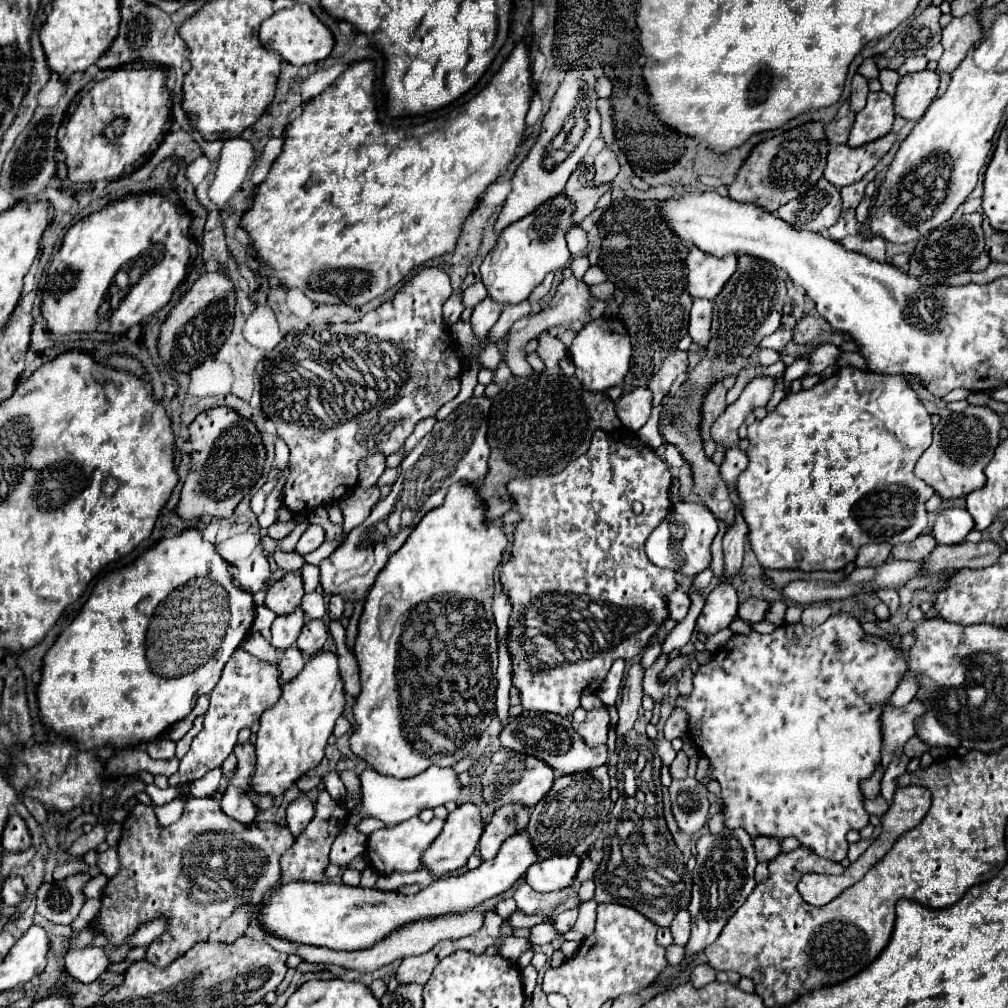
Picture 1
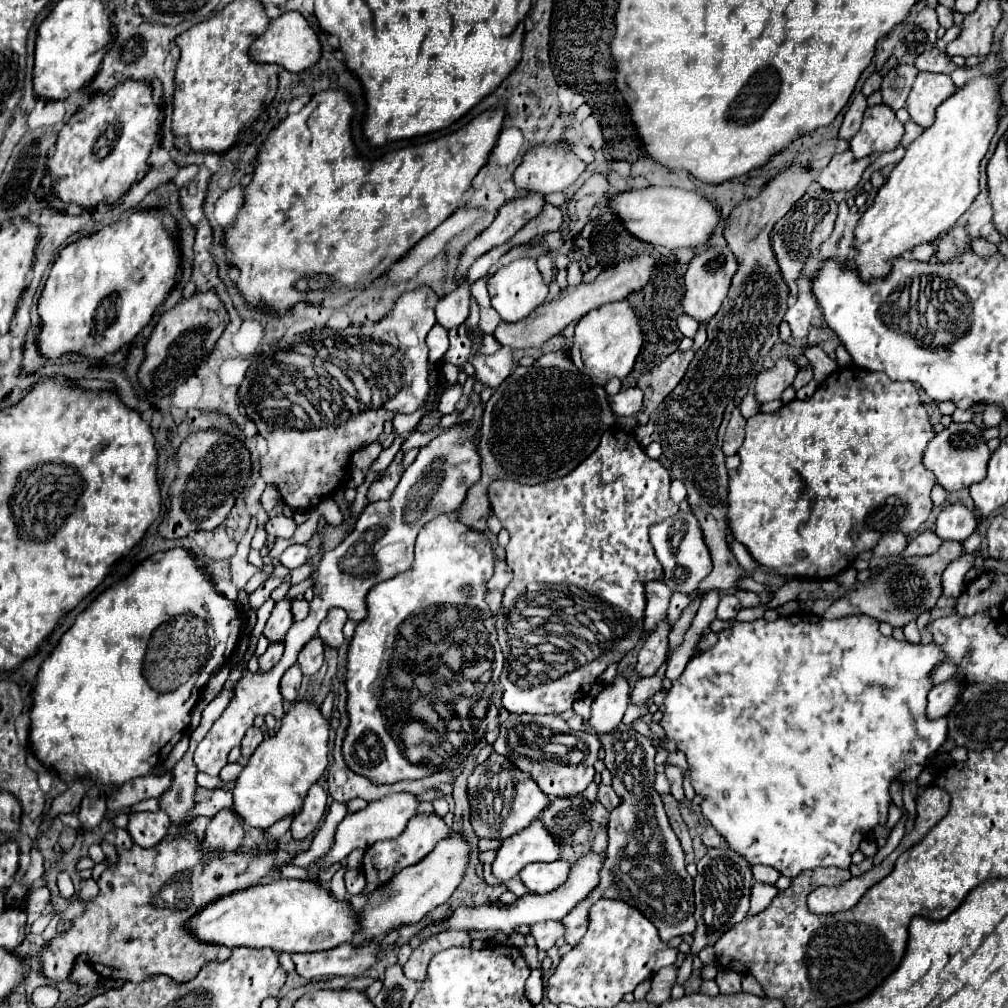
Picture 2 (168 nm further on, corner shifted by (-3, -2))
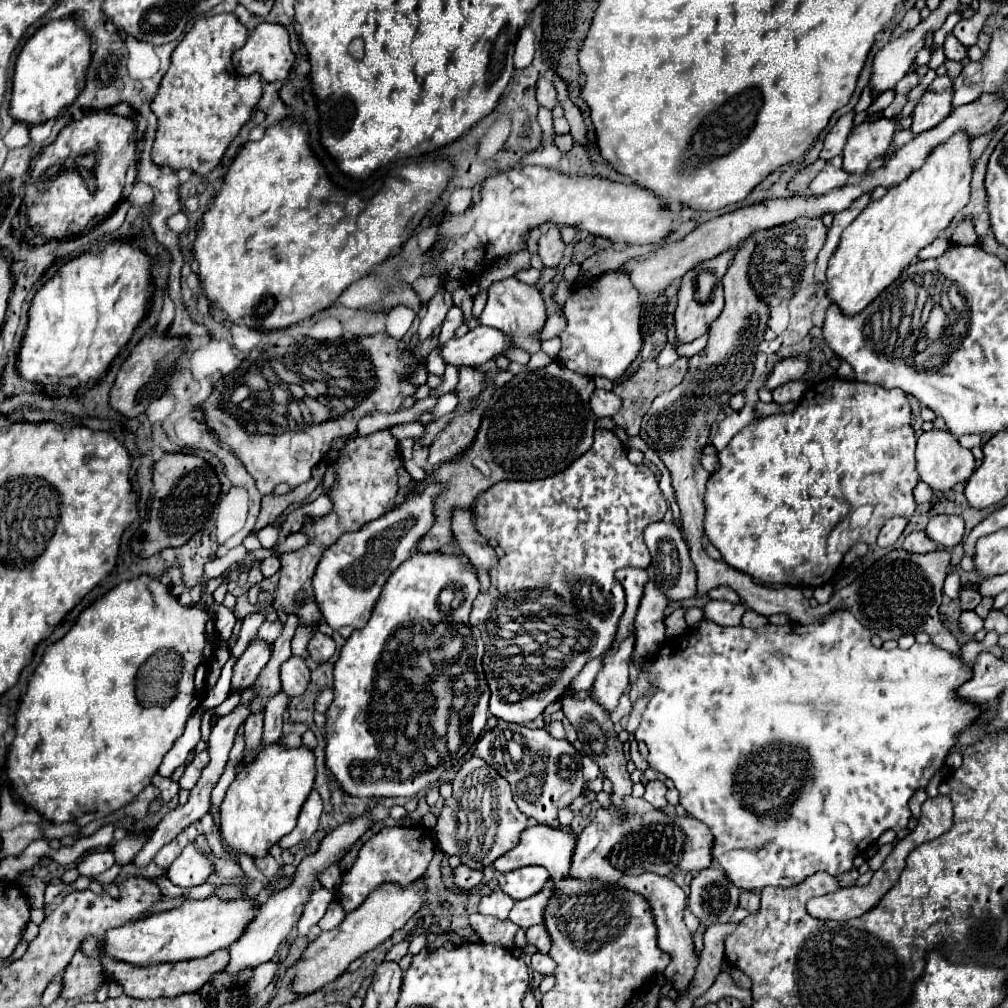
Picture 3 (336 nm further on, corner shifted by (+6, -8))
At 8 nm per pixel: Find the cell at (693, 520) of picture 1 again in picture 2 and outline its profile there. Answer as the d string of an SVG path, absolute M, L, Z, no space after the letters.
M679 511L673 517L653 525L649 531L651 545L655 549L655 555L659 563L663 565L665 571L665 585L669 585L671 591L681 591L681 593L693 593L699 583L709 575L713 569L709 549L705 547L705 539L701 533L699 519L691 511Z

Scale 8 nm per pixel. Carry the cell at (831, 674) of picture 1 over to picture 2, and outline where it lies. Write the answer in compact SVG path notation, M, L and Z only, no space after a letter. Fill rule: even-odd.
M799 613L789 617L779 617L775 623L767 623L765 619L757 619L753 623L737 623L731 629L719 633L719 641L709 651L693 657L683 675L673 681L669 695L665 699L665 711L661 719L661 727L665 729L669 739L677 741L677 747L687 755L687 763L691 765L691 783L697 795L703 795L705 801L701 805L703 815L711 821L711 825L727 839L737 853L741 853L751 865L761 863L775 867L781 875L797 877L797 873L815 867L839 867L849 869L851 855L857 851L859 843L875 825L883 825L887 821L889 809L889 783L893 779L911 781L915 779L923 767L927 765L929 755L935 755L937 749L947 739L947 721L945 717L937 721L929 721L925 717L927 693L933 687L929 681L931 669L943 661L943 651L929 645L913 645L907 641L897 641L893 637L885 637L879 631L879 623L873 617L865 615L847 615L841 619L823 619L813 613ZM753 811L761 811L759 815L797 815L799 819L747 819L749 815L757 815Z

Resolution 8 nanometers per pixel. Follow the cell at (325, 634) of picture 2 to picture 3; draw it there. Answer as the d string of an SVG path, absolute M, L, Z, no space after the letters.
M316 631L312 635L312 639L308 641L308 655L316 661L316 663L326 663L336 651L336 643L332 637Z

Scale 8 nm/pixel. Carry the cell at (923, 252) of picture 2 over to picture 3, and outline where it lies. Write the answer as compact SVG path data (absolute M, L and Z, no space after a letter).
M942 235L940 239L936 239L934 243L930 243L930 245L926 245L922 251L920 251L920 259L930 259L930 257L940 257L946 249L948 249L948 245L950 245L950 239L946 237L946 235Z

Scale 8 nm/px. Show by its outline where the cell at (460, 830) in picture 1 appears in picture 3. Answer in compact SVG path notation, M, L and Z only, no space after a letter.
M418 879L414 885L398 887L398 885L382 885L378 887L358 909L348 913L344 921L332 929L322 931L314 941L308 943L308 947L302 951L300 959L294 963L292 973L292 993L296 995L310 995L328 983L336 981L348 965L372 951L374 947L382 945L388 937L392 937L394 931L402 929L406 921L424 905L424 885L422 879Z

